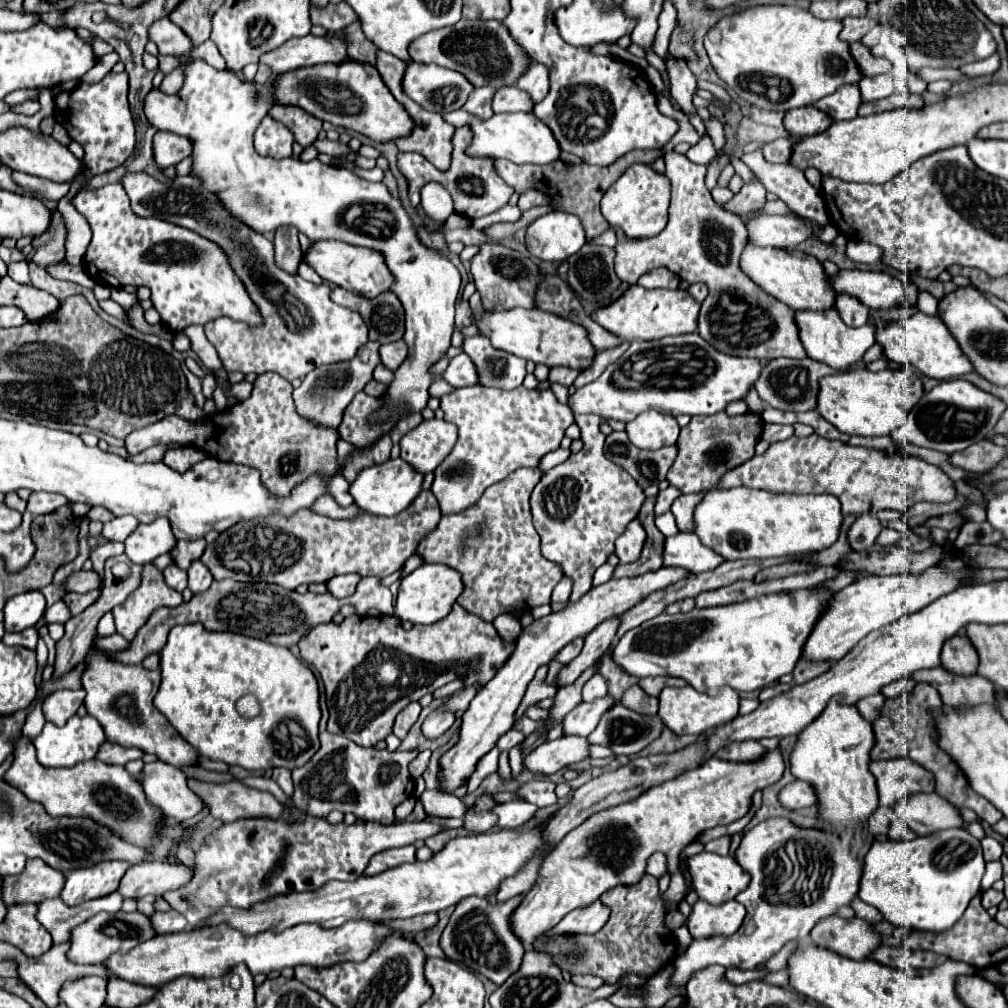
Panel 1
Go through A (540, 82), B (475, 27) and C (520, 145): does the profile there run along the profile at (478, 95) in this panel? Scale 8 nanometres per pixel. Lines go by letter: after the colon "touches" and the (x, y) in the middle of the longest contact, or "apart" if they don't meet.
A: apart
B: touches (486, 86)
C: touches (476, 116)

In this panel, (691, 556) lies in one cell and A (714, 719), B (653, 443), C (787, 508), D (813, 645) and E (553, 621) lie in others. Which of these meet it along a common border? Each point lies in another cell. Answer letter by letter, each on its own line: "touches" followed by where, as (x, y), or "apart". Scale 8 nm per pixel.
A: apart
B: apart
C: touches (708, 546)
D: apart
E: touches (677, 566)

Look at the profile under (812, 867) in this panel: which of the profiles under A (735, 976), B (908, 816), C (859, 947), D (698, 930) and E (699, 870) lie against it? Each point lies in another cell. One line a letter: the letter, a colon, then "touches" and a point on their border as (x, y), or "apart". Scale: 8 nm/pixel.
A: touches (744, 969)
B: apart
C: touches (817, 921)
D: touches (736, 932)
E: touches (746, 873)

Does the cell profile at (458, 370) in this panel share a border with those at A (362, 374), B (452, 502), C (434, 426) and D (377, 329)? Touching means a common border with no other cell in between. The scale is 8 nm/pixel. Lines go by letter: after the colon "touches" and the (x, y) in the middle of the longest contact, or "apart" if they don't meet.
A: apart
B: touches (466, 386)
C: apart
D: apart

